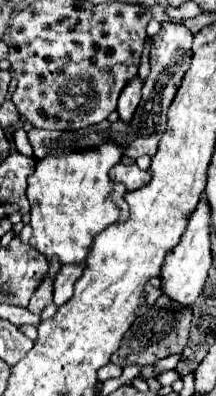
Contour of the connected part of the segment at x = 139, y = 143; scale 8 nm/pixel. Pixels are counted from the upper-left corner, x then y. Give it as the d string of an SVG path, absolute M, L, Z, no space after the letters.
M162 22L160 32L152 38L152 48L150 48L150 76L144 82L142 88L142 100L140 106L134 112L134 118L130 122L124 120L104 120L100 124L88 126L84 130L76 130L76 132L60 132L60 130L36 130L32 128L28 132L28 140L30 146L34 150L36 158L44 158L44 156L62 156L62 154L70 154L70 152L80 152L86 148L98 148L106 142L114 142L118 148L122 148L122 152L130 158L140 158L142 154L154 154L160 142L160 136L166 130L166 112L170 102L174 100L174 94L180 86L180 80L184 76L184 72L188 70L188 60L190 60L190 46L192 46L192 32L182 24L182 22Z

